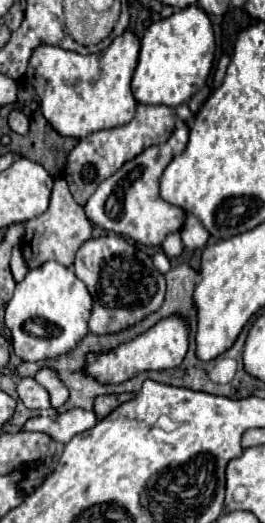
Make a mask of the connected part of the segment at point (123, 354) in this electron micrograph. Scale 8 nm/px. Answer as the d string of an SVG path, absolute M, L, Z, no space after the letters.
M168 317L156 323L152 329L136 337L134 341L128 341L120 345L114 351L108 353L90 353L86 357L86 373L90 377L98 377L98 381L106 383L122 383L142 371L162 371L162 369L172 369L178 367L188 351L188 323L182 317Z

